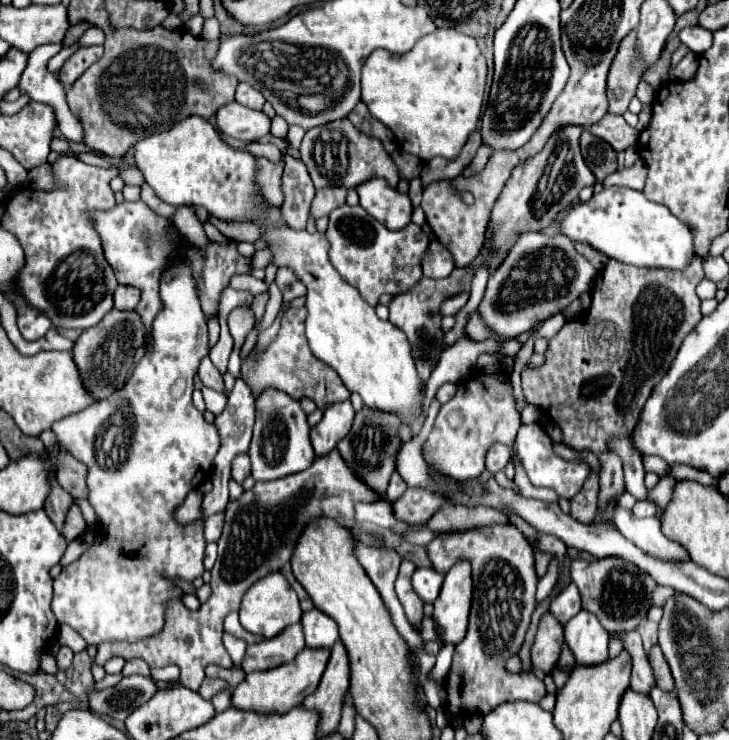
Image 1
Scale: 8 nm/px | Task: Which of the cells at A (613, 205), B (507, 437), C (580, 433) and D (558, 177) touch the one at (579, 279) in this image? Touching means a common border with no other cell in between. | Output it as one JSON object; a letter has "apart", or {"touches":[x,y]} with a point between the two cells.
{"A":{"touches":[567,237]},"B":"apart","C":{"touches":[594,283]},"D":{"touches":[511,246]}}

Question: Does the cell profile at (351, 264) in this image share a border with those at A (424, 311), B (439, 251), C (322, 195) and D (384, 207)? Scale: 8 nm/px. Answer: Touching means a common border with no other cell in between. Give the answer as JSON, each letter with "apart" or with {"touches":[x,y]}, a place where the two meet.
{"A":{"touches":[409,288]},"B":{"touches":[422,259]},"C":{"touches":[336,208]},"D":{"touches":[378,220]}}

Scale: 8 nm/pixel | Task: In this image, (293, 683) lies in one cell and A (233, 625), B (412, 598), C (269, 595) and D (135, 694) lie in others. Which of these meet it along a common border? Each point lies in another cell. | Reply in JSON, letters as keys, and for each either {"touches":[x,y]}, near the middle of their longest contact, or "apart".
{"A":"apart","B":"apart","C":"apart","D":"apart"}

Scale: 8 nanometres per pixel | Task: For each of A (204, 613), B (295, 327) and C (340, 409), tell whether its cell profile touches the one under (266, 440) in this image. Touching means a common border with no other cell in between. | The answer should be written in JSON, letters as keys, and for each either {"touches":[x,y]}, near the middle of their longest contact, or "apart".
{"A":{"touches":[289,474]},"B":{"touches":[278,390]},"C":{"touches":[311,443]}}

